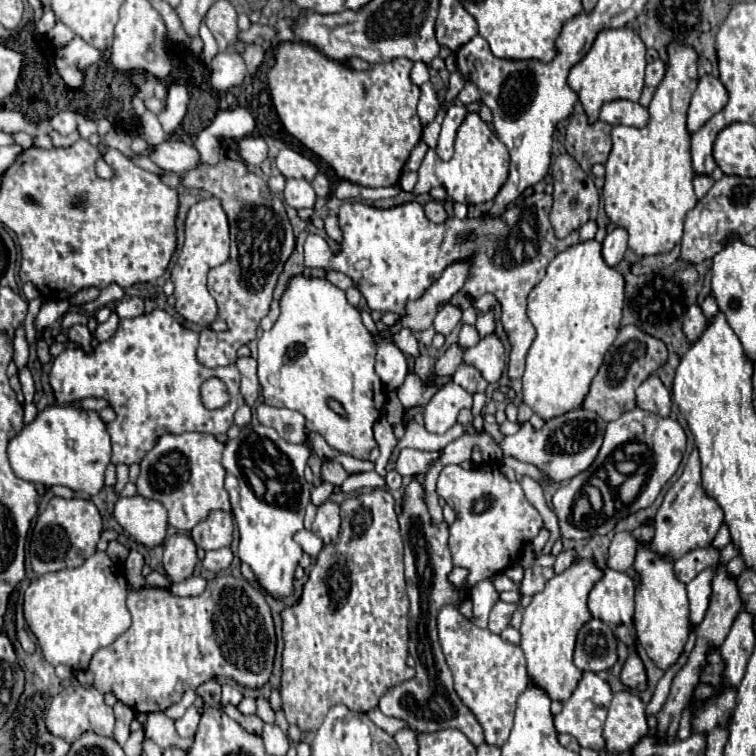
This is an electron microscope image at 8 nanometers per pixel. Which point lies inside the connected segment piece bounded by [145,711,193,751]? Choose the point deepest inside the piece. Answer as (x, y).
(159, 728)

